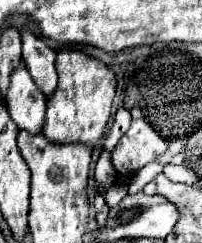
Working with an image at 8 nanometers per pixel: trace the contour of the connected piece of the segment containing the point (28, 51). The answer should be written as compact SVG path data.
M24 31L22 33L22 59L34 83L44 93L44 97L50 97L58 85L56 51L48 47L46 41L34 37L30 31Z

